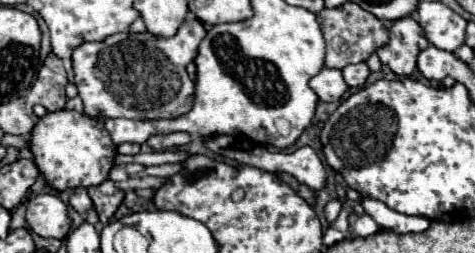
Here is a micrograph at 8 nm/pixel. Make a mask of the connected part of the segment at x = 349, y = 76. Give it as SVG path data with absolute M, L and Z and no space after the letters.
M357 63L357 65L347 65L345 69L343 69L343 77L345 77L345 81L347 81L347 85L349 87L363 87L363 83L367 81L367 77L369 77L369 67L367 67L367 63Z

